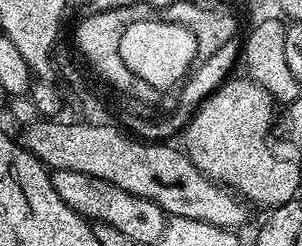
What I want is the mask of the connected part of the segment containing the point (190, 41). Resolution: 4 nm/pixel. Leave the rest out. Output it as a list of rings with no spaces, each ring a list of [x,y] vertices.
[[[160,19],[131,23],[131,27],[123,32],[119,55],[123,55],[123,63],[131,67],[135,76],[149,83],[153,91],[180,86],[198,60],[195,35],[179,23],[167,23]]]

